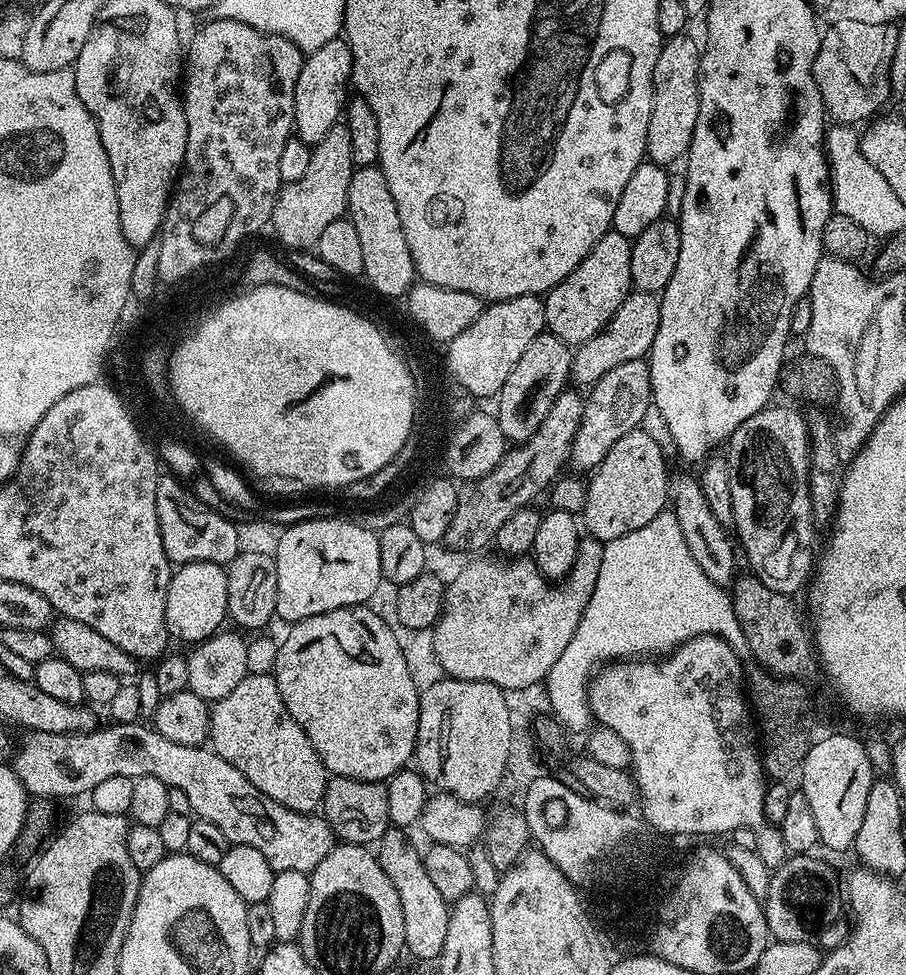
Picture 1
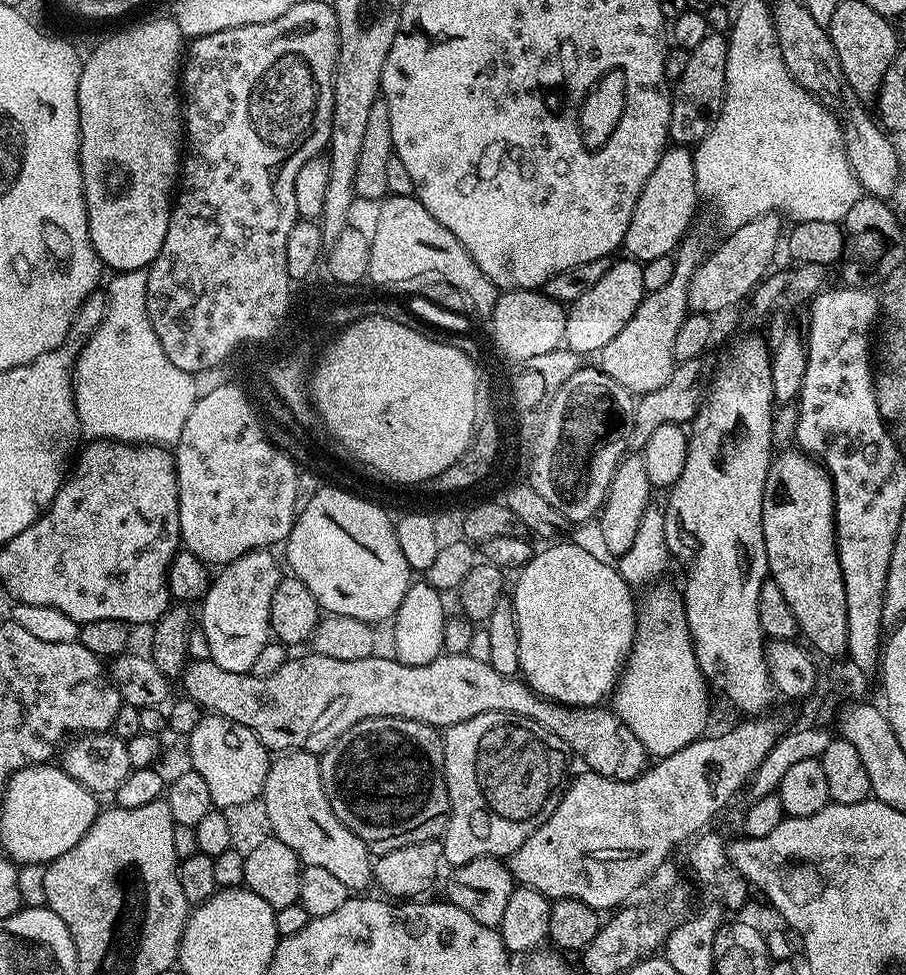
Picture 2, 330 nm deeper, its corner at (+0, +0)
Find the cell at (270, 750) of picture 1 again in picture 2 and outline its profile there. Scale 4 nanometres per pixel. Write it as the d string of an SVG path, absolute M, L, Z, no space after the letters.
M285 752L277 755L269 763L266 782L262 793L262 801L266 806L271 835L277 840L286 842L290 850L300 859L304 866L322 866L322 870L330 870L338 882L347 886L349 893L360 894L365 891L367 884L374 880L374 856L369 852L368 844L358 838L358 834L350 831L334 814L330 802L326 798L326 790L322 786L319 759L311 752Z

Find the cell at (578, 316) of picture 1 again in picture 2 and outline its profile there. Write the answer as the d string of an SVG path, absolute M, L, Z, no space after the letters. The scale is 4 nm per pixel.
M623 259L613 262L610 270L606 270L606 274L602 274L602 278L598 278L594 287L586 290L586 294L582 294L578 302L567 305L564 344L568 350L579 354L599 354L606 342L610 342L610 338L614 338L614 334L618 334L618 330L622 330L622 326L626 326L626 322L634 318L634 310L638 310L646 295L642 286L644 265L639 260Z

